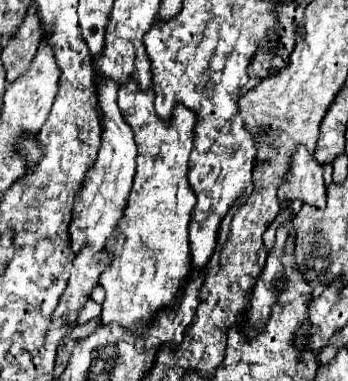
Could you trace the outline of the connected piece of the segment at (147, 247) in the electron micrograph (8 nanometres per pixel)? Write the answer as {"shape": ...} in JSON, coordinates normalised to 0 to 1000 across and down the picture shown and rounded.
{"shape":[[[394,218],[353,223],[342,234],[336,270],[365,328],[376,328],[388,349],[394,454],[388,454],[376,512],[365,522],[365,543],[336,585],[336,617],[313,633],[313,643],[302,643],[302,654],[319,659],[325,685],[296,711],[284,738],[307,769],[290,837],[296,848],[330,843],[359,853],[365,864],[388,864],[394,853],[428,848],[428,837],[451,827],[451,811],[509,795],[520,753],[532,748],[532,732],[549,717],[537,596],[549,580],[560,517],[555,517],[555,496],[543,496],[543,480],[537,480],[537,444],[543,444],[537,428],[543,428],[543,402],[555,391],[555,328],[566,323],[566,302],[555,302],[526,276],[509,276],[509,286],[497,286],[491,318],[463,318],[457,307],[445,307],[440,234],[411,239]]]}

